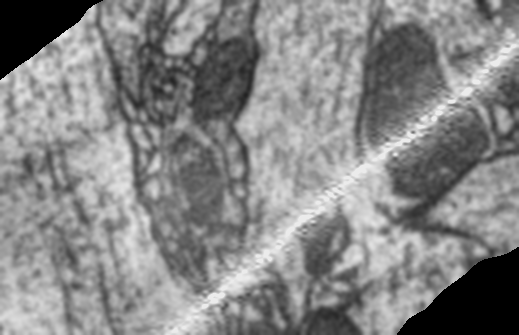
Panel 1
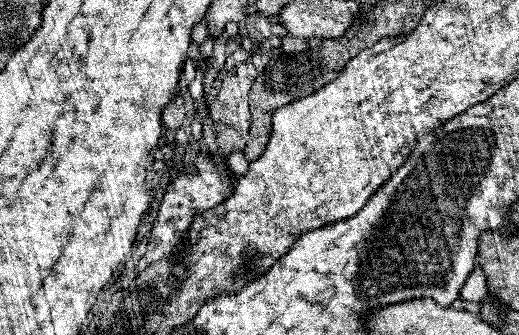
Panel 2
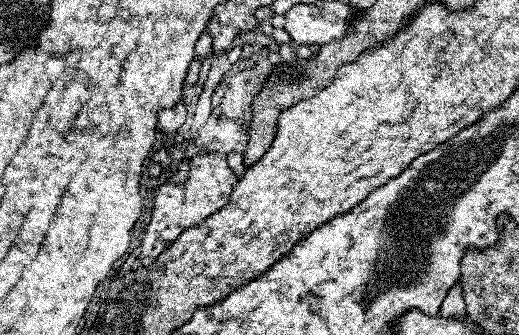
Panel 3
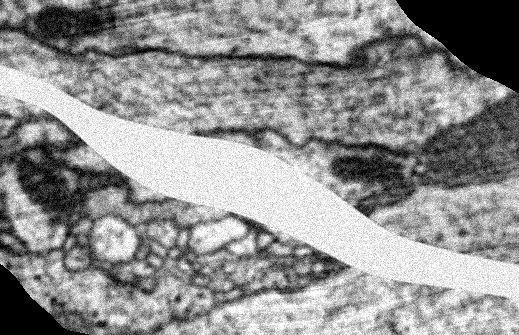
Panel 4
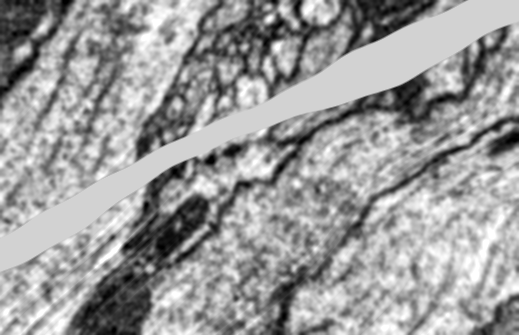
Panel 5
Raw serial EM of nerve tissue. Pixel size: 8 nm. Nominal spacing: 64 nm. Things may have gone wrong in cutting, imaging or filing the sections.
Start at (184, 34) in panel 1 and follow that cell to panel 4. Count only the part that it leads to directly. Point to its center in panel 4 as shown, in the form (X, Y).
(113, 239)

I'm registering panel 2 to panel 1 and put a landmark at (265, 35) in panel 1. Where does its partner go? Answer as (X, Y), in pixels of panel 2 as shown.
(359, 69)

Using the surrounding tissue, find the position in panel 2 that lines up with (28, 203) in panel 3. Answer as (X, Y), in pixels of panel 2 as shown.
(32, 207)

